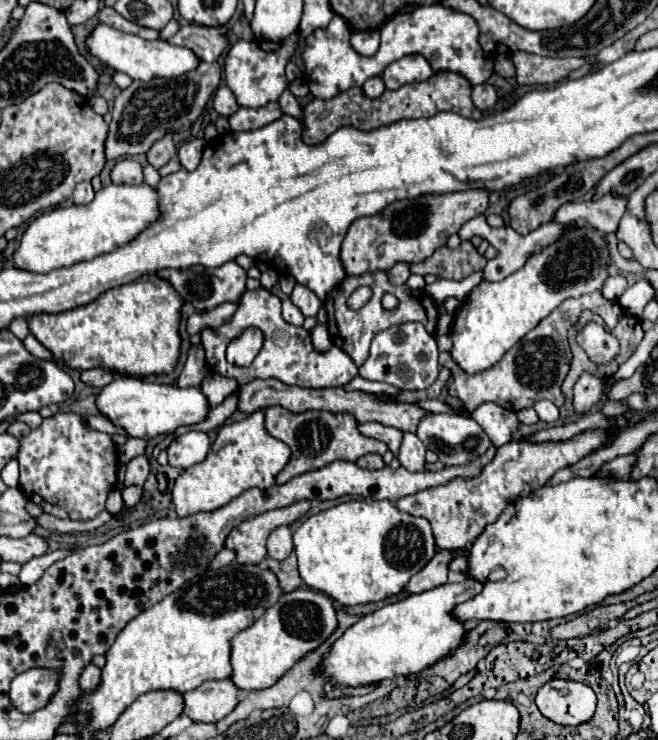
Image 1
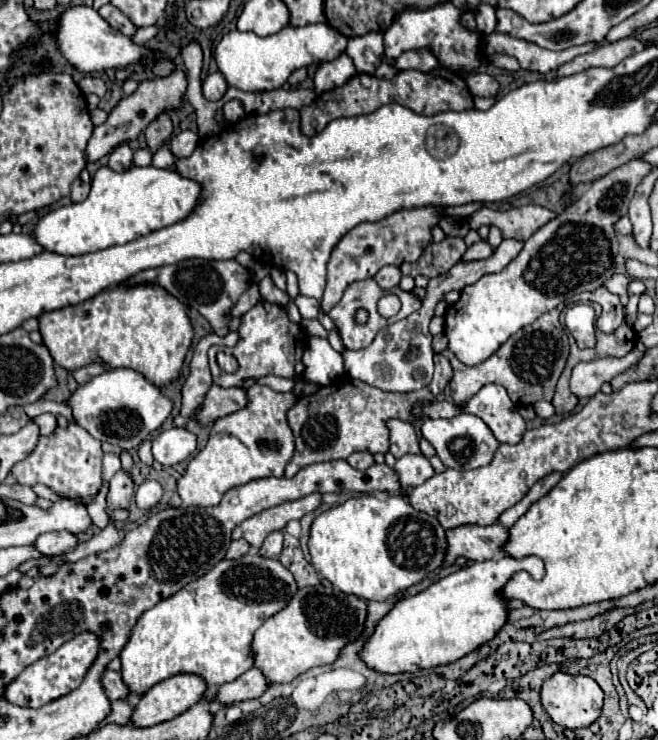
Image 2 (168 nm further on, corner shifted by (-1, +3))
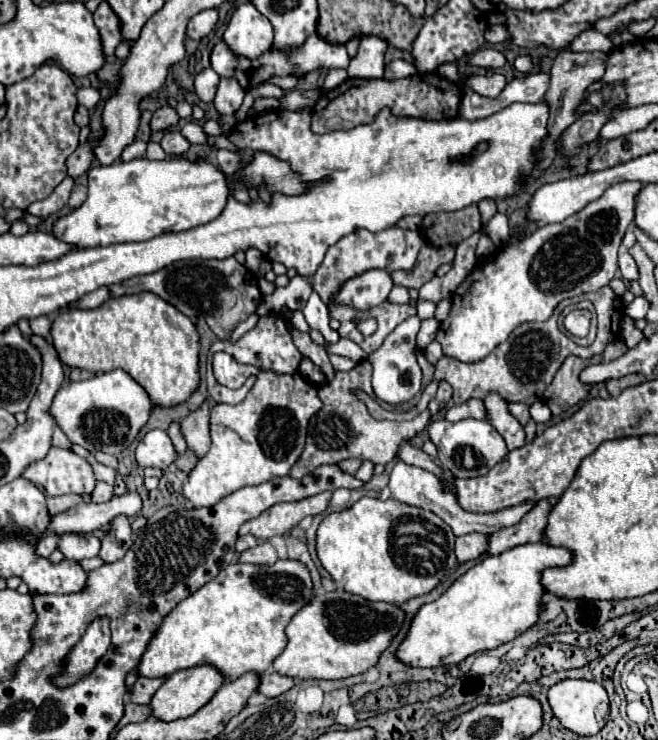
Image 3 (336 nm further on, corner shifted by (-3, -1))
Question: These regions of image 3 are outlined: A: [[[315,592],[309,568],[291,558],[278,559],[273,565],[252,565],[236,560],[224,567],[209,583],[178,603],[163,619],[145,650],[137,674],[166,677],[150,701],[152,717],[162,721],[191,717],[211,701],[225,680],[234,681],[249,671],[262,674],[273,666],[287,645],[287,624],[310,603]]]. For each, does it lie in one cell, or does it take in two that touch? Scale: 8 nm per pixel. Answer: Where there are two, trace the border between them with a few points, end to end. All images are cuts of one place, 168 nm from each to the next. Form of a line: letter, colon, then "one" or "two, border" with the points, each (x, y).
A: two, border (166, 677), (180, 668), (205, 663), (212, 664), (226, 679)

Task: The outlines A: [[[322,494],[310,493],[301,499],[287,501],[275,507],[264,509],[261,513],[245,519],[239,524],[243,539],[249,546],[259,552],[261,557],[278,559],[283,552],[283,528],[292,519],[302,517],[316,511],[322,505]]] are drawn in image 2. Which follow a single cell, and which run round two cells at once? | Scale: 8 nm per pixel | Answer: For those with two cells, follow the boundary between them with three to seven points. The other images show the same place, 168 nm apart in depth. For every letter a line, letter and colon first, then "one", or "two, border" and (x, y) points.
A: two, border (281, 530), (273, 530), (264, 539), (257, 551)

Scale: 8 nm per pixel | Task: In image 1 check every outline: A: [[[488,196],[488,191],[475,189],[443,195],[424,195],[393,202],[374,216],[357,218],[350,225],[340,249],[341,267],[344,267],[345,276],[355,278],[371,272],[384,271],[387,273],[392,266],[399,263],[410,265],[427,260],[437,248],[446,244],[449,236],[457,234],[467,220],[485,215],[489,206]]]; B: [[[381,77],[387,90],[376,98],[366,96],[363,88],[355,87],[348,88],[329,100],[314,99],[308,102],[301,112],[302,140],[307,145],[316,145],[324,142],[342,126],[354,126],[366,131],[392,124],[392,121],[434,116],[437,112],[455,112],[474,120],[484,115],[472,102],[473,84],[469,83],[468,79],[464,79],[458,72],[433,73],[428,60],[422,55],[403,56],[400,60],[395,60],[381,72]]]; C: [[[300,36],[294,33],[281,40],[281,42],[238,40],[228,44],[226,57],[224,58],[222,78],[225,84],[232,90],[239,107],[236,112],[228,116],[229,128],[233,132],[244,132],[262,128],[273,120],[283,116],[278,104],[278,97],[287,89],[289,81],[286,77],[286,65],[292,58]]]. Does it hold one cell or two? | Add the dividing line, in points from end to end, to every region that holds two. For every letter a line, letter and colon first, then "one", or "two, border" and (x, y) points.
A: one
B: two, border (433, 73), (426, 79), (404, 83), (396, 89), (387, 90)
C: two, border (277, 101), (265, 103), (260, 107), (239, 106)

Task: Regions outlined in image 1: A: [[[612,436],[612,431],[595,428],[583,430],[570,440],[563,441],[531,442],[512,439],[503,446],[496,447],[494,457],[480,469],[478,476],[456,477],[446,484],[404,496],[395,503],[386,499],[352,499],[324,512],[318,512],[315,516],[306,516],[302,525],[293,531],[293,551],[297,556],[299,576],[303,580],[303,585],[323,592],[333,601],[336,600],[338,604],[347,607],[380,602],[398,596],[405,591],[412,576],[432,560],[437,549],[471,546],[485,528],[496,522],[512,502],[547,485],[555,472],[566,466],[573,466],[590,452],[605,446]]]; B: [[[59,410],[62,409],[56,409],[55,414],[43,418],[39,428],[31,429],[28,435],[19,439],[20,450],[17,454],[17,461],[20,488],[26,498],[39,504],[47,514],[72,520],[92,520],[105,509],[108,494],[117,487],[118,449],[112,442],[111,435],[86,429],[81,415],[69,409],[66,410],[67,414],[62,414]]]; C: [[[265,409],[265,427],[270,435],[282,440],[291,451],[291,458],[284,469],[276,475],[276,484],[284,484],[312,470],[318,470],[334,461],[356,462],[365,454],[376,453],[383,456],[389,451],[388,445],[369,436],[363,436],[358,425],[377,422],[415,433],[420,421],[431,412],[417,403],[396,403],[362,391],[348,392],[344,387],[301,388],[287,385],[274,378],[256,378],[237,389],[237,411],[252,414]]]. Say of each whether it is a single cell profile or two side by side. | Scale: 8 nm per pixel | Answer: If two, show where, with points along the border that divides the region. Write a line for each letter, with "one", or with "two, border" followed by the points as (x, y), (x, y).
A: two, border (395, 503), (401, 511), (411, 515), (422, 516), (429, 523), (437, 548)
B: one
C: two, border (265, 409), (269, 405), (282, 405), (295, 412), (307, 409), (347, 411), (359, 423)

